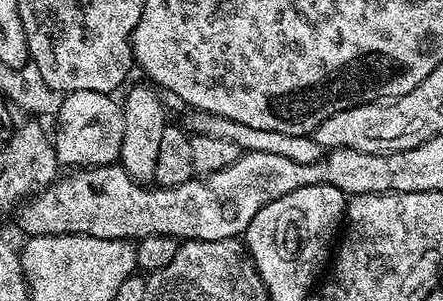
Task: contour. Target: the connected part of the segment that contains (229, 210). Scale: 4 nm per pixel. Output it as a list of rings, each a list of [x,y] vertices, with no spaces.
[[[249,151],[241,154],[231,166],[217,168],[203,177],[191,177],[189,181],[172,187],[138,185],[139,182],[130,176],[120,163],[82,167],[69,173],[72,174],[61,176],[39,190],[21,208],[23,209],[22,227],[26,230],[27,236],[88,235],[96,238],[129,240],[150,234],[163,234],[184,241],[209,237],[236,237],[246,231],[252,217],[272,200],[286,196],[288,192],[298,188],[330,183],[330,160],[323,156],[314,164],[302,165],[288,157]]]

